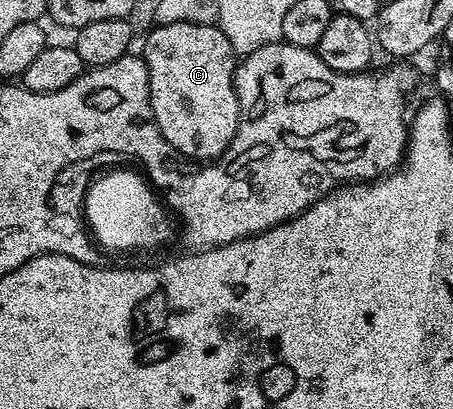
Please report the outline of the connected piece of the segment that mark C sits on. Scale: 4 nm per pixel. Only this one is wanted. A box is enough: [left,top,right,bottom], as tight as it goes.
[142,23,240,161]

